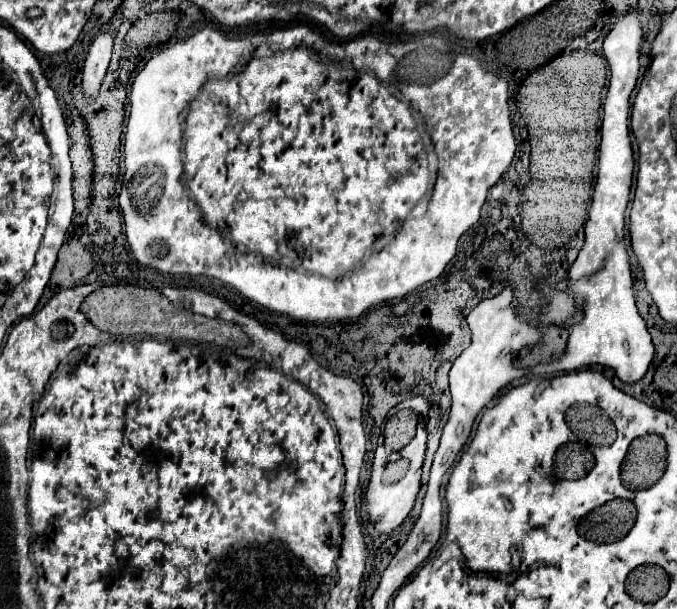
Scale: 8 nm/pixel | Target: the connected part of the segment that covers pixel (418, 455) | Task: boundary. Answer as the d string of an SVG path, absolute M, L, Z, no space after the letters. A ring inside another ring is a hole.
M414 396L414 398L410 398L410 400L402 402L402 404L398 404L396 408L392 408L392 410L390 410L390 416L396 414L396 412L400 412L400 410L404 410L404 408L414 410L414 412L418 414L418 418L420 418L416 436L414 436L412 442L410 442L406 448L402 448L398 454L388 454L382 444L376 448L376 456L374 456L374 462L372 462L372 476L370 476L370 482L368 482L368 488L366 488L366 510L368 510L368 518L370 518L370 522L374 524L374 528L376 528L380 534L390 534L392 530L396 530L396 528L406 520L406 516L410 514L410 510L412 510L412 506L414 506L414 498L416 498L416 494L418 494L418 490L420 490L422 460L424 460L424 450L426 450L426 418L428 418L426 414L428 414L428 400L426 400L424 396ZM398 458L410 460L408 474L406 474L400 482L396 482L396 484L386 484L386 482L382 482L382 472L384 472L386 464L388 464L390 460L398 460Z

